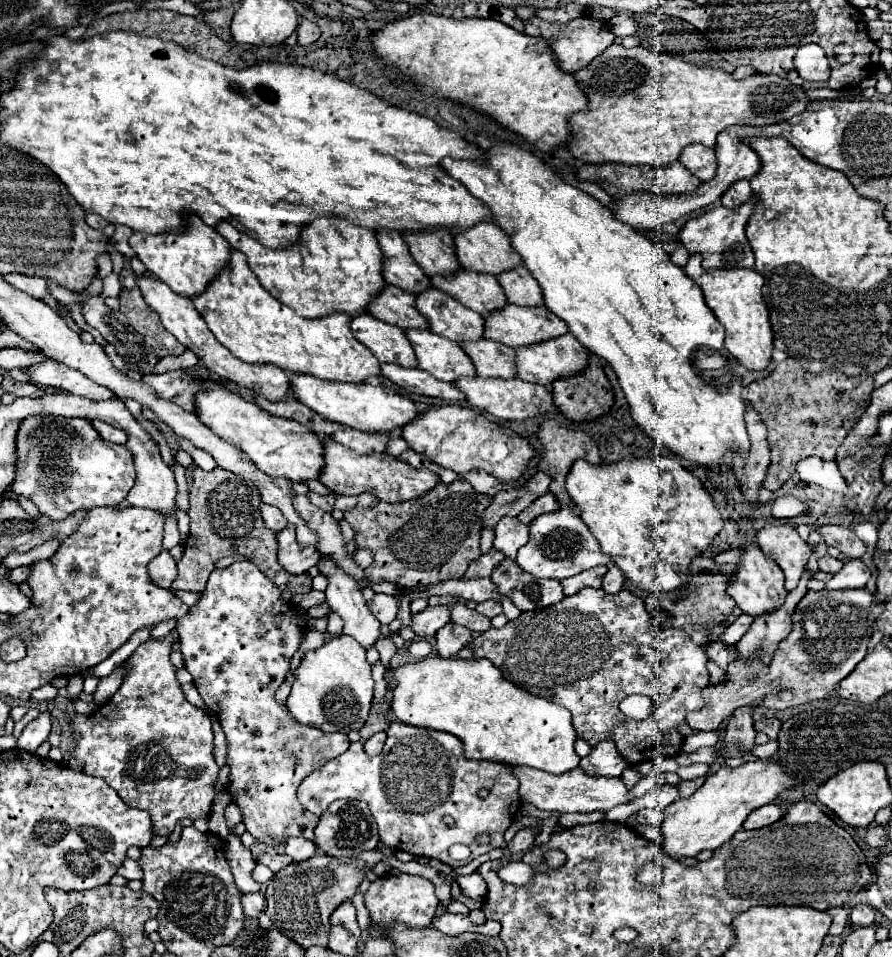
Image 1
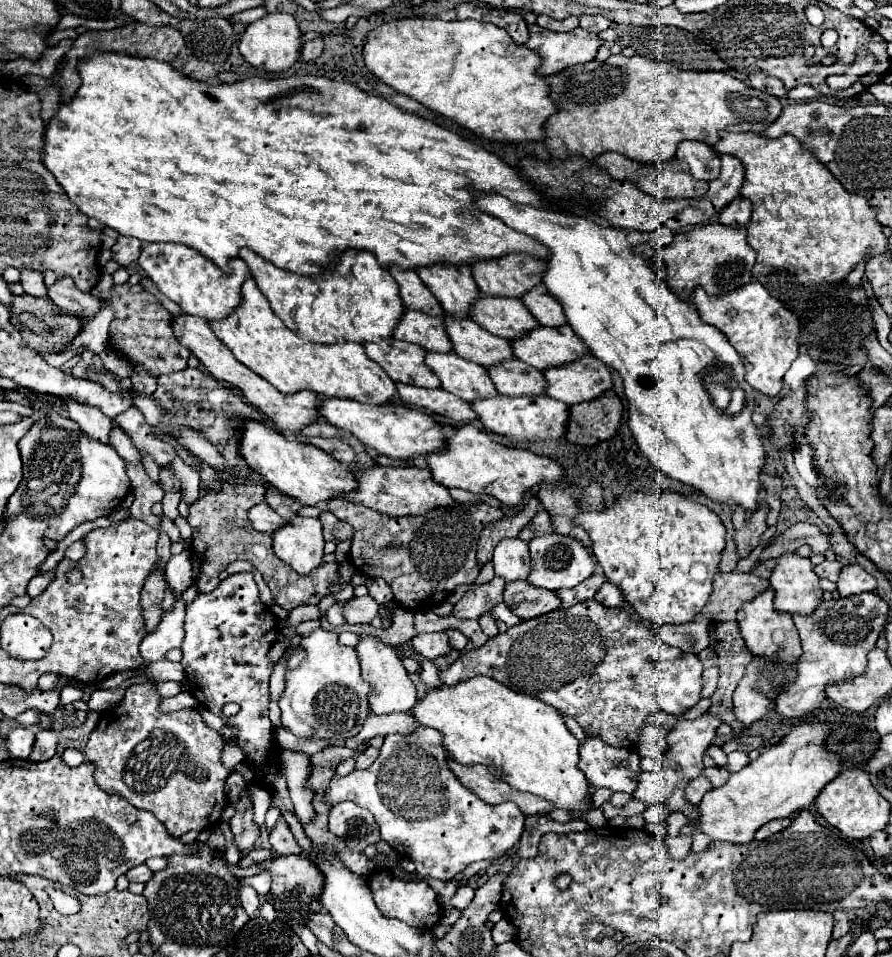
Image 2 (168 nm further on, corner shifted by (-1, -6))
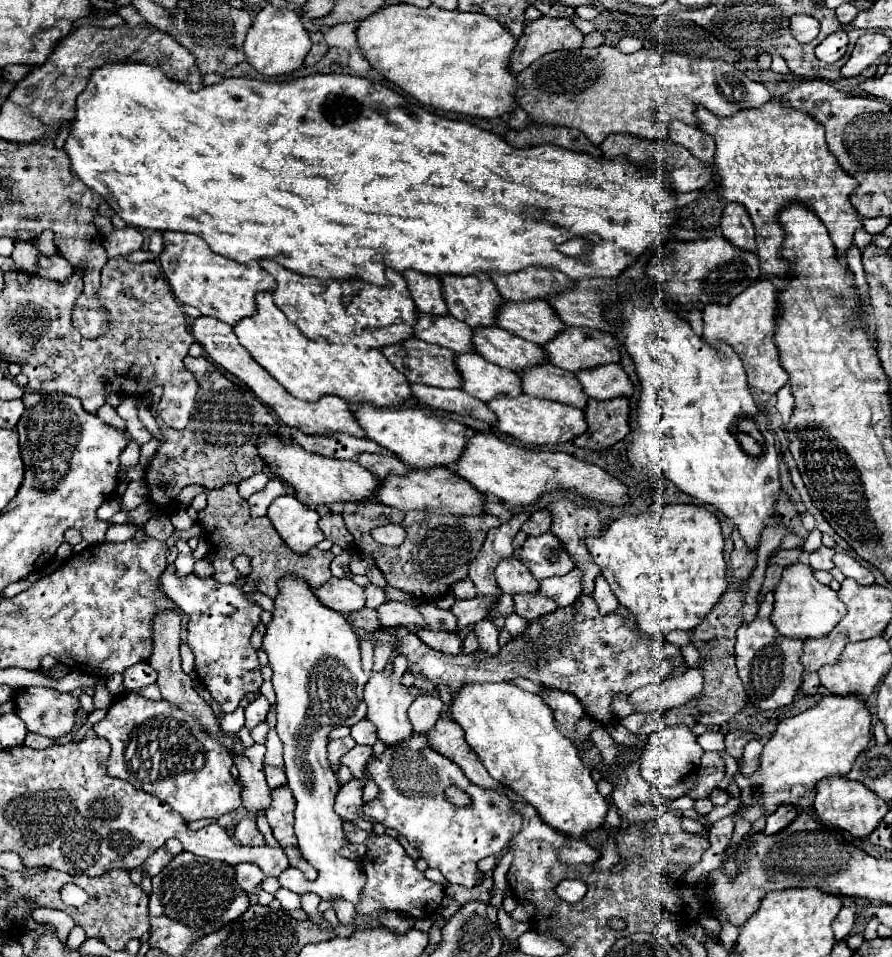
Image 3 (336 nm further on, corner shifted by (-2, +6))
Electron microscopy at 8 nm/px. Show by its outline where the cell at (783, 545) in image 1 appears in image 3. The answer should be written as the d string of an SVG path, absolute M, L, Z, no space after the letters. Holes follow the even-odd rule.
M792 564L784 570L782 580L774 592L774 598L776 602L770 620L776 626L778 634L784 638L808 640L828 636L828 632L832 632L832 628L846 616L846 604L838 600L836 592L830 586L820 584L814 578L812 568L804 564Z

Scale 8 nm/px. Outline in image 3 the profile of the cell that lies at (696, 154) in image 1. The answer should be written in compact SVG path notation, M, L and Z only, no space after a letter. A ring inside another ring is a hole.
M672 120L668 126L668 136L672 142L682 144L684 148L692 150L694 156L712 164L714 162L714 140L710 134L702 132L698 126L684 124L680 120Z

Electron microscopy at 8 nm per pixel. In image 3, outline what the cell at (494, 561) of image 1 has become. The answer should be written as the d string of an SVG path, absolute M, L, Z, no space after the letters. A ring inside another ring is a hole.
M476 596L472 600L456 600L456 604L450 608L450 612L456 616L458 620L458 628L466 628L472 626L480 620L484 620L486 610L492 606L494 602L482 596Z

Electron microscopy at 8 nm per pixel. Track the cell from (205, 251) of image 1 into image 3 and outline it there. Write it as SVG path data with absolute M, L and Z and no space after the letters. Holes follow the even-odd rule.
M164 232L164 250L158 260L164 268L174 296L182 304L190 304L198 308L204 316L218 318L228 326L236 326L240 318L248 318L254 314L258 292L276 290L276 280L258 262L250 262L244 266L224 256L218 256L196 234Z

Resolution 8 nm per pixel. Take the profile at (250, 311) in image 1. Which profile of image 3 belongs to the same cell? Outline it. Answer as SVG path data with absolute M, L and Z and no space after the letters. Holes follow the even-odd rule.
M270 292L256 296L256 314L236 324L234 334L250 356L274 376L292 396L316 402L322 396L338 396L348 402L368 402L378 408L404 404L410 396L410 382L400 374L380 350L362 350L356 346L336 346L330 342L314 342L298 332L298 328L274 304Z

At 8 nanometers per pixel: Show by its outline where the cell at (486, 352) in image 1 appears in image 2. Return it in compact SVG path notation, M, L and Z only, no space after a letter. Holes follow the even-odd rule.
M511 358L497 366L487 368L489 378L493 380L499 394L507 396L537 396L545 392L545 378L537 368Z

